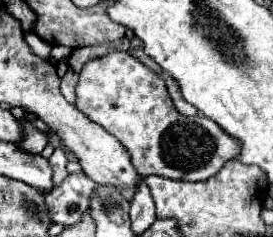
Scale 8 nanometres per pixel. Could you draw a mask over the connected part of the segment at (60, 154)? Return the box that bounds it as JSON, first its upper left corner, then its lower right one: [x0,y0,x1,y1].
[50,147,66,187]

